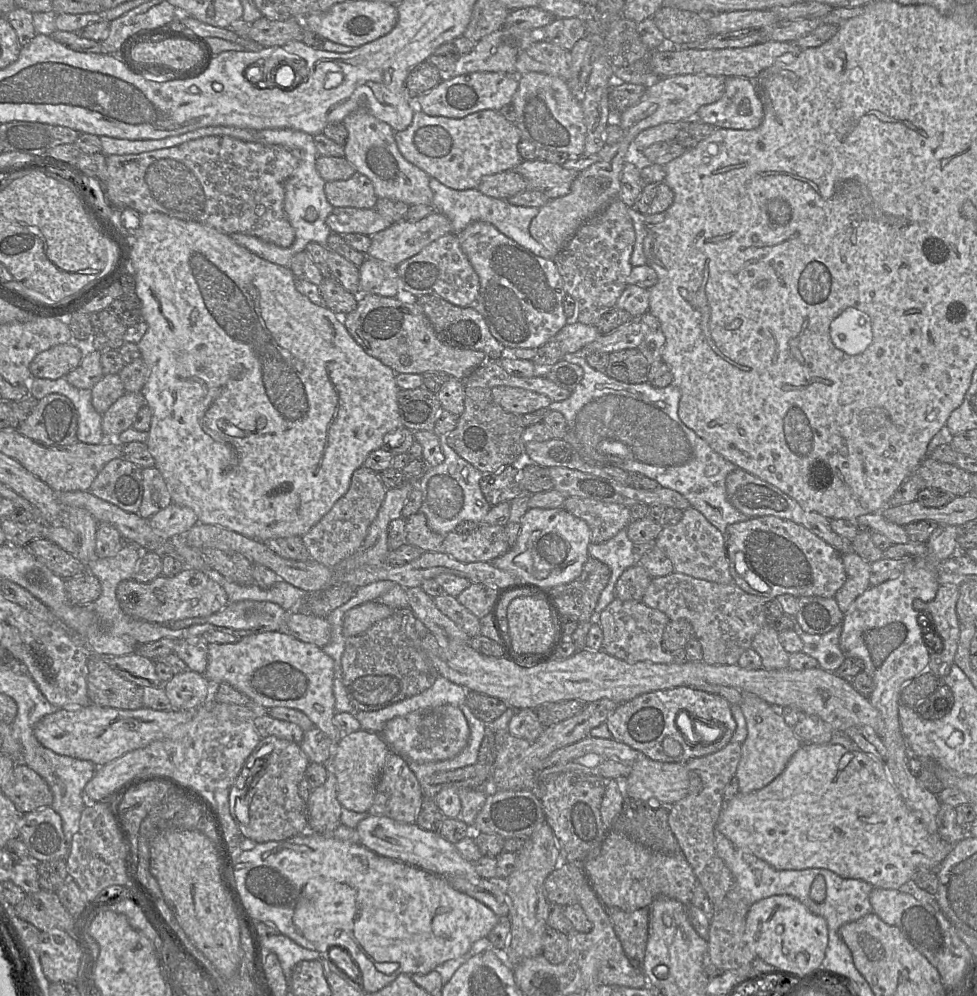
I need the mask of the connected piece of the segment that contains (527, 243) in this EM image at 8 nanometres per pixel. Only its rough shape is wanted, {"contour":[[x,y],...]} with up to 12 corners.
{"contour":[[430,177],[432,205],[459,234],[495,226],[535,255],[554,256],[529,231],[538,207],[511,204],[476,188]]}

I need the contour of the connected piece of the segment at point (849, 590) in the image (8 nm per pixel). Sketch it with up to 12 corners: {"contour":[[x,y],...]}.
{"contour":[[842,553],[846,581],[834,598],[845,613],[870,585],[870,564]]}

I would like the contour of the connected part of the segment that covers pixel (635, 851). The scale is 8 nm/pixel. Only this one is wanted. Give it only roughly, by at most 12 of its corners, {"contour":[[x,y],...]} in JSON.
{"contour":[[608,832],[581,864],[631,966],[649,905],[686,905],[708,942],[714,909],[681,854]]}

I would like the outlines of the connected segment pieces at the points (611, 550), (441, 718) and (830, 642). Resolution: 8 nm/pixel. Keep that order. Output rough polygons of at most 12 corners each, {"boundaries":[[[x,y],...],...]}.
{"boundaries":[[[627,528],[604,543],[590,543],[589,556],[611,570],[592,616],[616,598],[615,586],[627,568],[639,563]],[[450,704],[395,717],[381,737],[419,763],[467,746],[463,712]],[[843,621],[822,635],[793,630],[802,652],[836,672],[846,657],[839,645]]]}

